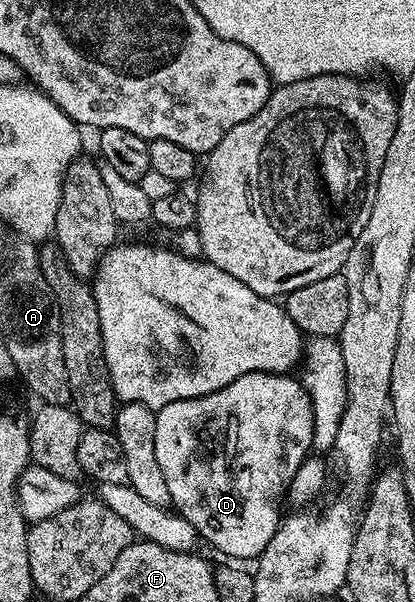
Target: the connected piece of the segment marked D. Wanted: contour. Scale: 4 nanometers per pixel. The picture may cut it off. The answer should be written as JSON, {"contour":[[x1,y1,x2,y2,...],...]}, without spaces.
{"contour":[[257,371,248,373,244,377,236,377,232,385,224,385,224,389,208,393,199,399,181,399,172,401,168,405,157,408,156,411,156,437,154,448,156,449,156,461,168,481,168,493,173,510,191,522,203,540,210,542,218,551,223,551,226,557,234,561,246,561,242,559,257,560,258,556,272,541,280,522,278,515,278,502,290,490,290,482,296,477,300,465,311,454,313,448,313,405,306,388,297,378,286,373,273,371]]}

